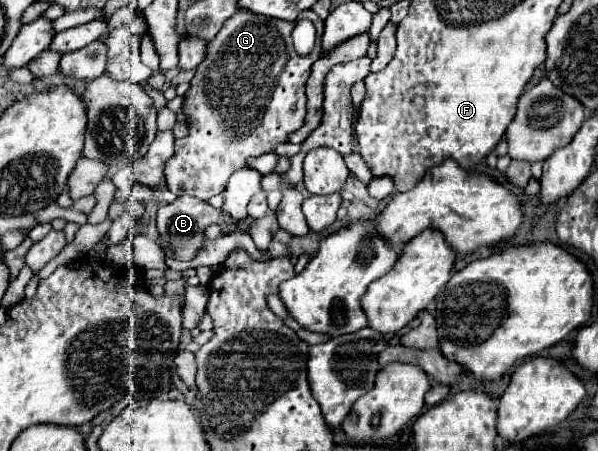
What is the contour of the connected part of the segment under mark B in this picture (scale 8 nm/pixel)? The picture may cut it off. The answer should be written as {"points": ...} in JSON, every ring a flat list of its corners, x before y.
{"points":[[189,195,177,197,173,203,159,207,159,211,157,211,157,231,159,231,161,239,171,243,175,257,181,261,191,261,201,251,203,241,205,241,205,227,211,223,221,223,219,211,213,209,207,201,193,199]]}

